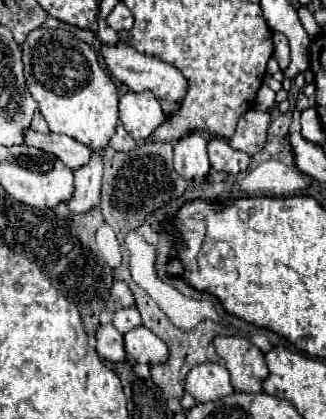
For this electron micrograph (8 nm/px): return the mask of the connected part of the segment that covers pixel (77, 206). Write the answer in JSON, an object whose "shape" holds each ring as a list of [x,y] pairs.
{"shape":[[[93,152],[91,162],[75,172],[75,194],[67,202],[73,214],[87,214],[101,202],[101,178],[103,178],[103,156]]]}

